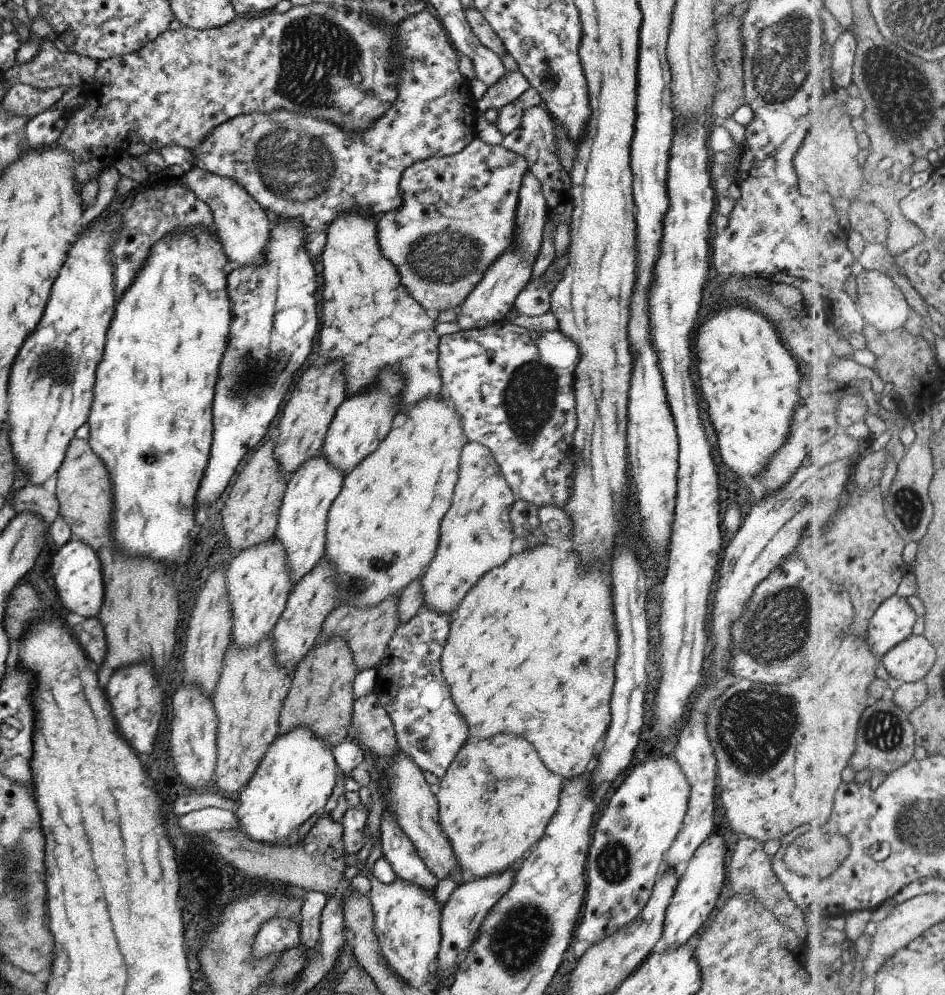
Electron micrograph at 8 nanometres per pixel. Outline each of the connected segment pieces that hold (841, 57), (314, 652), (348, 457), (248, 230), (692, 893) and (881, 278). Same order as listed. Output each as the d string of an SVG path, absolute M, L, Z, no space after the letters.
M846 31L839 37L835 45L835 52L832 55L833 70L837 88L847 88L853 80L853 64L857 53L857 40L853 32Z
M331 635L326 639L320 637L293 669L291 684L278 716L278 734L286 733L290 728L303 725L311 729L316 737L323 739L332 749L339 742L346 740L353 702L351 685L357 674L346 640L339 635Z
M383 369L376 374L376 379L364 390L354 395L346 396L337 407L333 418L327 427L322 447L319 449L327 462L346 474L364 456L385 438L391 430L391 422L398 412L400 393L404 387L403 377L391 369Z
M193 166L186 167L184 178L183 184L209 208L215 235L227 260L237 262L239 267L258 265L264 259L262 252L266 247L271 227L261 206L231 178L220 177Z
M715 831L695 849L684 872L678 878L673 896L665 909L663 930L655 943L655 950L667 950L667 948L691 941L700 932L703 922L709 918L711 910L715 908L717 895L726 878L726 867L723 866L724 854L725 844L719 833Z
M865 269L853 279L853 285L853 294L869 324L887 332L901 328L909 320L911 306L903 290L887 274Z

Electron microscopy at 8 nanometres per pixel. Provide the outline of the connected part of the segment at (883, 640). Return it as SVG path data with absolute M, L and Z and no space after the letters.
M899 594L881 603L867 628L868 645L879 659L913 635L917 617L907 599Z

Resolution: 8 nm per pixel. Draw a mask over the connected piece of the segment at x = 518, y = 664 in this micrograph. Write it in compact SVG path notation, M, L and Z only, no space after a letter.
M546 543L509 555L503 564L490 568L477 579L477 582L463 595L453 610L449 632L440 656L440 671L447 683L452 701L459 714L465 719L468 728L467 741L473 741L473 738L483 740L497 732L519 734L535 746L543 764L551 772L555 772L563 778L579 777L590 768L594 760L595 744L605 734L610 721L609 700L614 683L615 661L618 656L618 634L613 620L614 614L611 612L612 588L609 590L607 582L609 582L607 572L603 576L601 570L595 566L579 566L579 556L573 554L573 551L562 552Z

